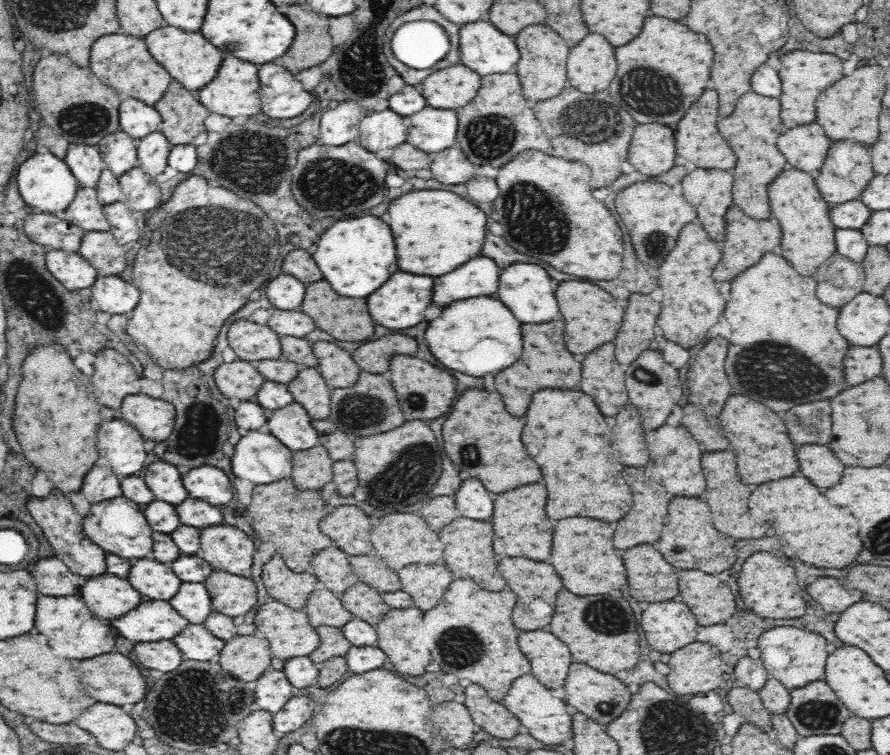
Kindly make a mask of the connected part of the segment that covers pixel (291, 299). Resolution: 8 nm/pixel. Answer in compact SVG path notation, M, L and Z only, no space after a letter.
M280 274L278 278L270 279L265 290L268 292L267 298L271 305L274 304L276 308L282 308L282 310L300 308L306 294L306 286L290 274Z

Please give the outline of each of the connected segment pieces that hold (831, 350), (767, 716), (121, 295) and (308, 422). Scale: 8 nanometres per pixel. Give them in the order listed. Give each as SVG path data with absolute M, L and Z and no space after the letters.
M768 252L764 258L740 274L732 282L732 300L724 312L730 328L740 334L740 338L730 338L730 350L726 360L726 374L730 376L734 394L748 396L750 400L762 402L774 412L786 412L790 408L827 400L850 388L844 376L844 354L850 348L848 340L836 328L838 310L828 308L816 298L816 280L800 276L788 260Z
M736 684L726 694L726 699L733 708L733 712L744 717L747 723L771 729L771 713L761 701L758 691Z
M98 276L90 287L92 300L102 312L126 314L134 310L140 302L140 292L132 284L120 276Z
M294 402L290 406L284 406L284 408L269 412L268 426L265 428L270 428L270 434L280 439L282 444L285 444L290 450L308 450L308 448L319 444L318 433L312 426L312 421L313 419L308 414L308 411L304 410L300 404Z

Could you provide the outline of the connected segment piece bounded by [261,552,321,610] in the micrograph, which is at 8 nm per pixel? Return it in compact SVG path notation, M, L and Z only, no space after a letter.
M279 552L264 564L261 578L272 598L296 610L304 609L310 594L321 586L312 571L297 573L290 569Z

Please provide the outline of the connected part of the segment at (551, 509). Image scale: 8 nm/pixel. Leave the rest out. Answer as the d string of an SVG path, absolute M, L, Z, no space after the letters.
M552 390L534 394L526 416L524 444L532 458L542 466L548 486L546 512L550 518L562 520L570 516L590 516L614 522L630 510L632 492L620 478L622 466L612 458L610 438L610 428L588 394Z

